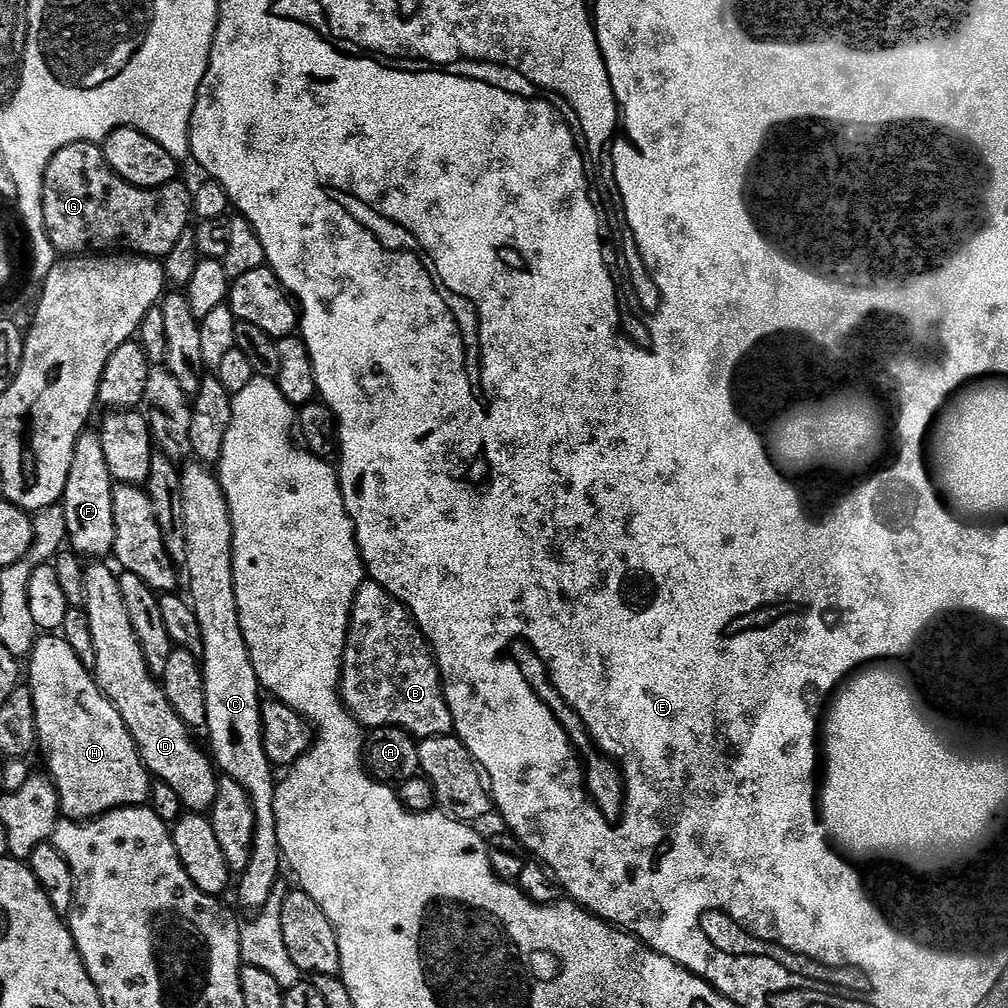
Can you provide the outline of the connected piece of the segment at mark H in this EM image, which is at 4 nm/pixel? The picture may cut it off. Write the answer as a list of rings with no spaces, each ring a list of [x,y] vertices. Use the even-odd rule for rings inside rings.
[[[41,635],[37,639],[31,656],[26,660],[26,684],[34,698],[38,748],[44,751],[47,775],[56,786],[60,811],[67,819],[77,822],[95,820],[115,808],[135,808],[149,803],[154,780],[142,762],[126,722],[122,722],[116,707],[97,686],[93,673],[82,666],[78,654],[70,650],[63,635]]]

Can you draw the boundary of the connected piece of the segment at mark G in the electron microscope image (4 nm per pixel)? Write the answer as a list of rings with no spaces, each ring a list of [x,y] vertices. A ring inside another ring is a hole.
[[[88,140],[74,142],[70,146],[62,146],[54,158],[50,158],[50,166],[46,166],[44,175],[44,197],[42,206],[46,214],[46,230],[57,253],[68,258],[79,258],[89,254],[135,254],[163,258],[178,246],[178,238],[189,231],[189,218],[193,215],[193,197],[190,188],[173,182],[158,189],[139,188],[124,181],[111,169],[104,157],[100,144],[92,144]]]

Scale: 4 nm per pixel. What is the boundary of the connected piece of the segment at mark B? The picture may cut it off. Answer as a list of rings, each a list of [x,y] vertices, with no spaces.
[[[371,578],[365,579],[364,584],[358,586],[358,594],[352,603],[344,647],[344,671],[340,674],[340,699],[349,714],[365,730],[394,726],[406,730],[417,741],[431,736],[447,736],[453,731],[452,715],[444,697],[444,685],[440,682],[436,657],[432,655],[427,640],[404,604],[394,599],[377,580]]]

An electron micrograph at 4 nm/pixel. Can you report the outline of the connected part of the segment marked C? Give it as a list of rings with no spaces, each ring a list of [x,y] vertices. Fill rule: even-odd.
[[[199,462],[191,463],[185,463],[180,473],[182,518],[186,522],[186,558],[182,568],[186,573],[186,588],[188,584],[186,596],[198,618],[198,627],[202,629],[207,747],[217,769],[238,782],[254,806],[256,829],[250,866],[239,873],[238,884],[240,880],[241,902],[252,910],[259,910],[266,906],[282,876],[282,857],[274,818],[274,794],[278,780],[272,777],[274,766],[266,758],[264,749],[264,727],[260,713],[262,680],[254,674],[234,594],[232,512],[228,509],[226,494],[217,473]]]

